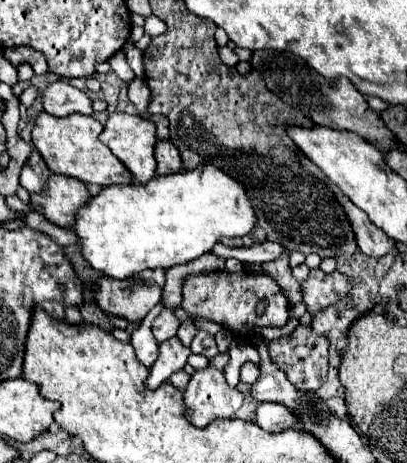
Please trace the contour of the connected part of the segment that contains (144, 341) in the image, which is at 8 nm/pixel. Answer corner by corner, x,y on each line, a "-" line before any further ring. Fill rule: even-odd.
162,302
158,303
139,323
139,327
131,333
131,345
137,353
137,359
145,365
151,367
157,359
157,341
153,339
152,322
164,308

